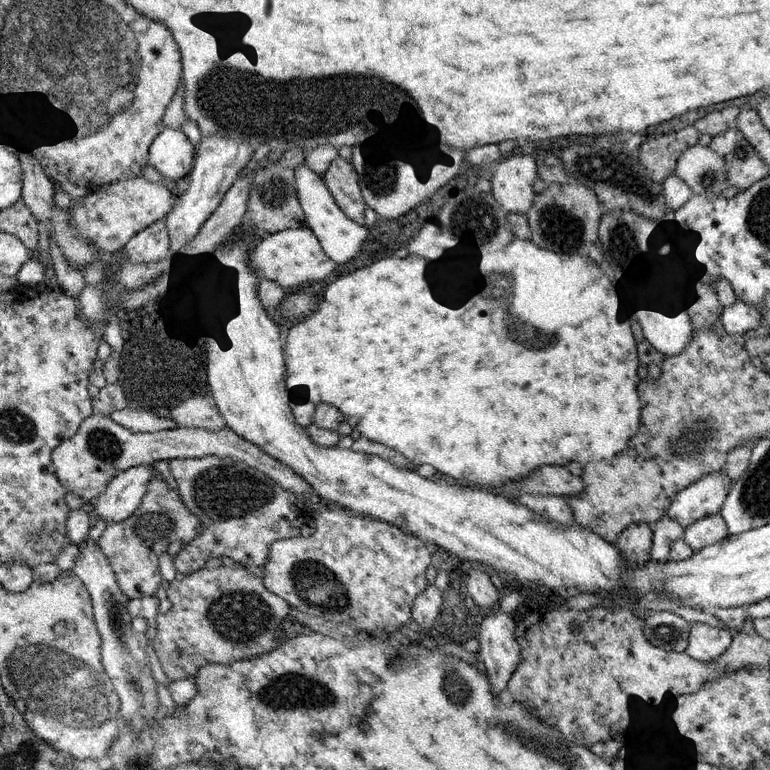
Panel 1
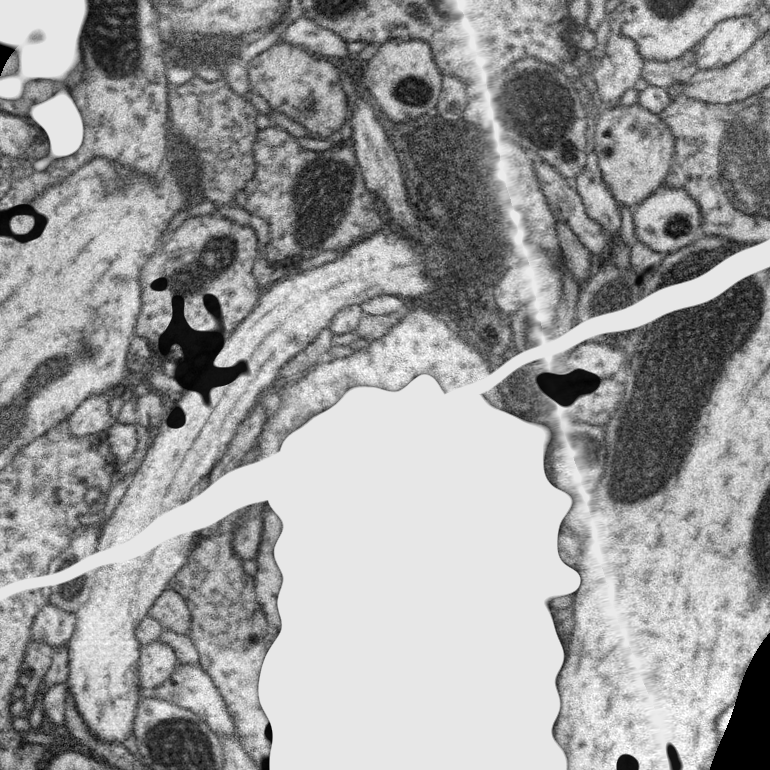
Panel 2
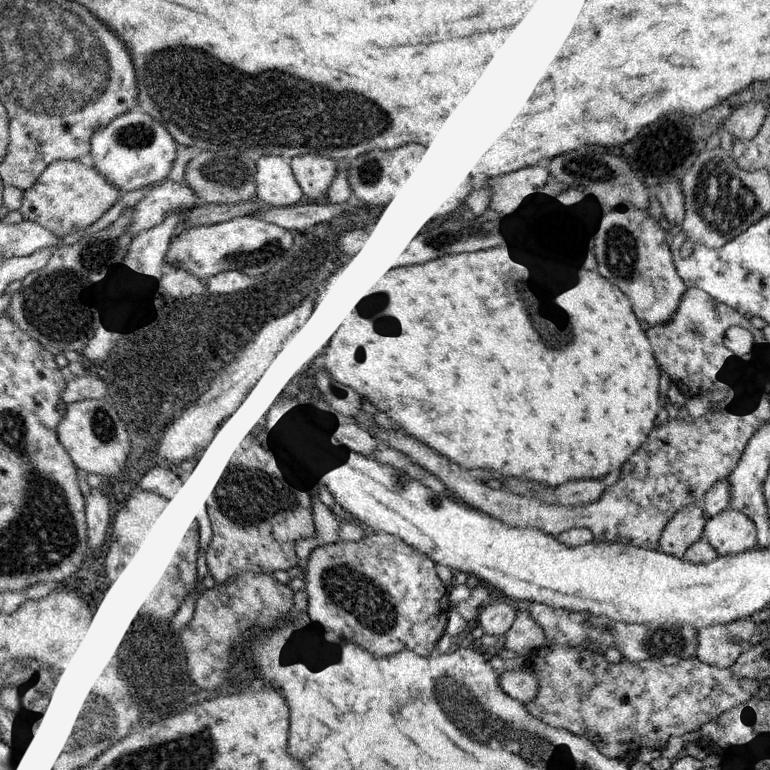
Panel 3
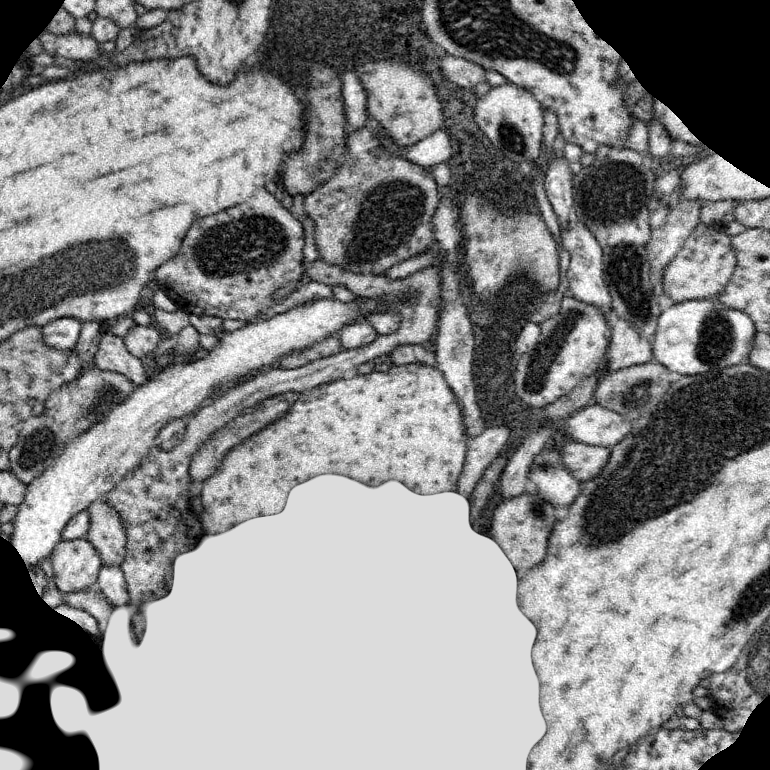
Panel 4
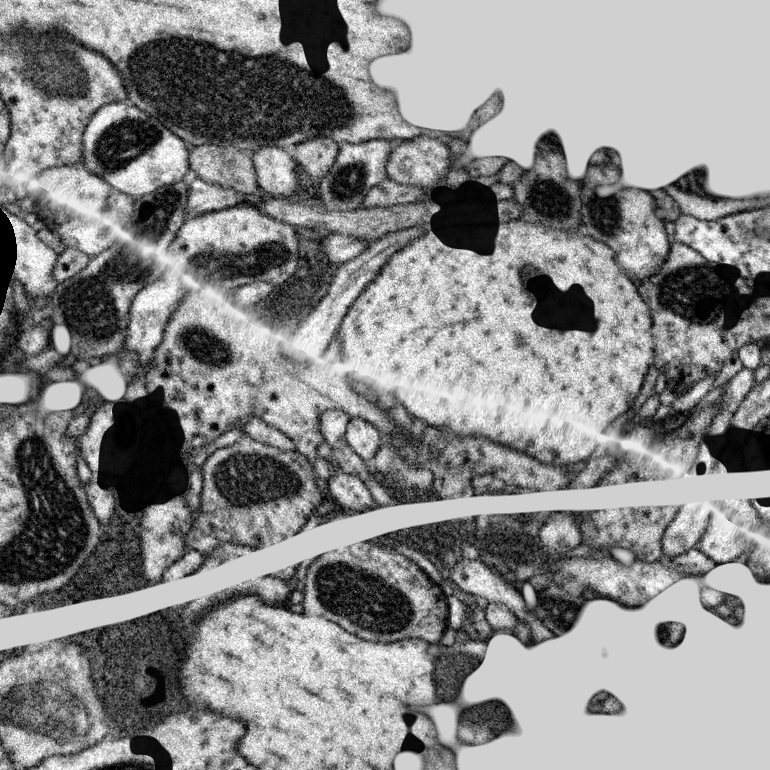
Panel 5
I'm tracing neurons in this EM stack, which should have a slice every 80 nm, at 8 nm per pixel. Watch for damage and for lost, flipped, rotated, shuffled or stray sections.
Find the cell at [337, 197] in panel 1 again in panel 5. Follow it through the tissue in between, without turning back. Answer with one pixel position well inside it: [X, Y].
[317, 156]

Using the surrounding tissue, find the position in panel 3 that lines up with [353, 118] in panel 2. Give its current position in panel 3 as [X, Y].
[147, 478]

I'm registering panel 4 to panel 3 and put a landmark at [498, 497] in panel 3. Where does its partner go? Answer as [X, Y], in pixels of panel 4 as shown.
[254, 398]

